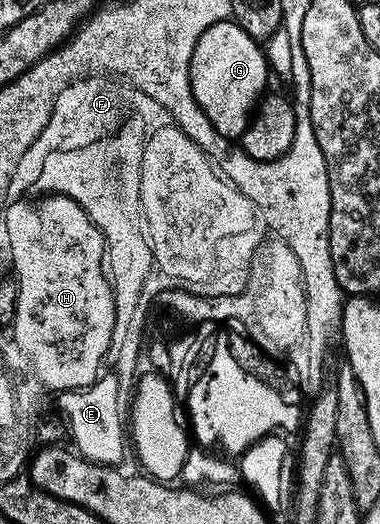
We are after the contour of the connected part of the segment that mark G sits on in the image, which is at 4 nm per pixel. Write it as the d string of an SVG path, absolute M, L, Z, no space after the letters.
M228 20L208 26L207 31L201 36L201 40L197 40L197 48L193 48L193 60L189 64L191 91L201 112L205 112L205 116L209 116L209 124L213 124L220 139L242 139L248 124L251 123L251 115L260 101L261 95L268 89L268 87L266 88L267 58L259 46L262 45L256 39L251 38L249 32L245 32L233 20Z

